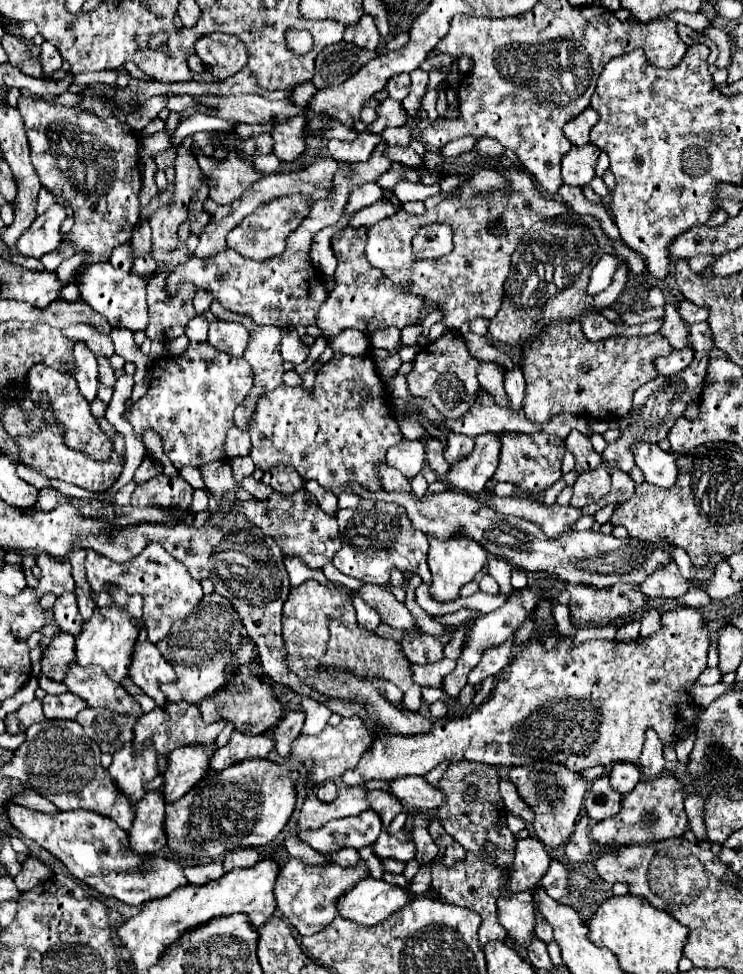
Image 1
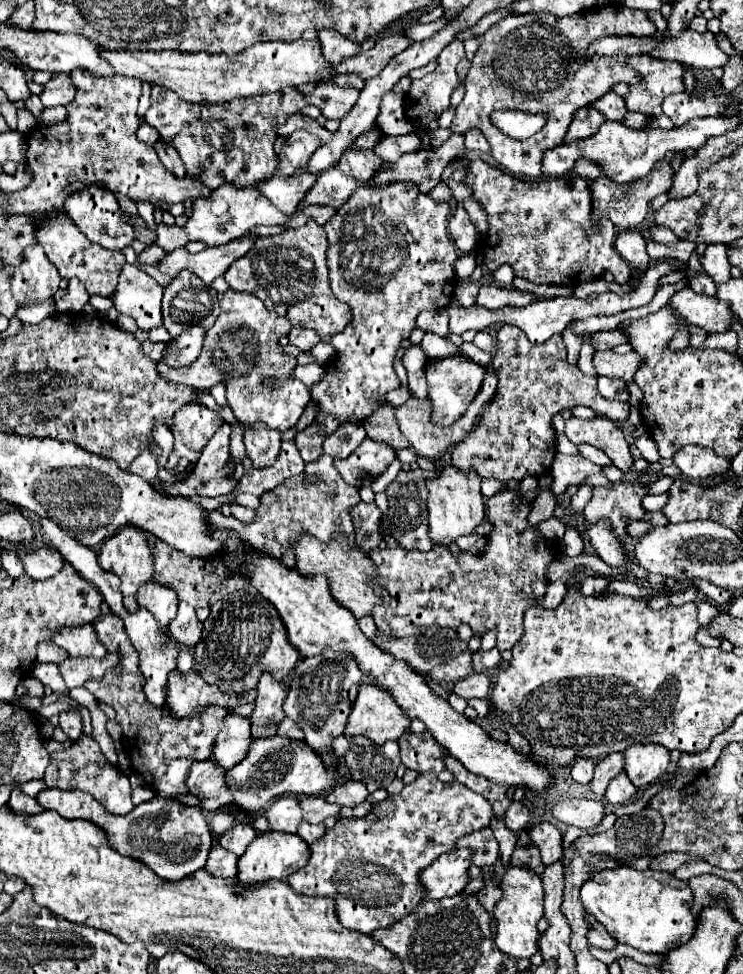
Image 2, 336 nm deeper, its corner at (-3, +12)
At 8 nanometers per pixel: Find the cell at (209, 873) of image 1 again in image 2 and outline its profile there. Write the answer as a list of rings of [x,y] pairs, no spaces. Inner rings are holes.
[[[220,844],[212,846],[206,870],[212,872],[214,876],[222,876],[222,878],[230,878],[236,876],[238,872],[238,856],[234,856],[230,850],[222,848]]]

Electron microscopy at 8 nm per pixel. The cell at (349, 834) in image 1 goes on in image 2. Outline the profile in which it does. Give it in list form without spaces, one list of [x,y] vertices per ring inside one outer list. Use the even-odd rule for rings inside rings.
[[[300,796],[298,800],[302,816],[312,824],[322,824],[326,818],[340,814],[340,806],[326,802],[322,796]]]

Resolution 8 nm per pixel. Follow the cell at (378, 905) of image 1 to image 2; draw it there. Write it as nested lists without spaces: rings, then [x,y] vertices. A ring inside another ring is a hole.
[[[458,848],[438,856],[430,868],[420,876],[420,882],[426,892],[426,900],[440,900],[446,896],[456,896],[470,882],[472,866],[472,848]]]

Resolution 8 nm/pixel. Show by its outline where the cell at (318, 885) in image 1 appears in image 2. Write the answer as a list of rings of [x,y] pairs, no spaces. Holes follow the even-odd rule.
[[[424,772],[412,784],[406,784],[398,794],[388,794],[386,800],[376,802],[364,818],[340,818],[334,828],[310,844],[312,856],[308,864],[288,878],[294,892],[304,896],[330,896],[336,900],[340,922],[358,932],[374,932],[400,922],[408,910],[416,910],[424,900],[420,872],[428,868],[440,854],[456,848],[458,840],[476,830],[488,828],[492,816],[486,798],[468,790],[460,782],[440,782],[436,774]]]

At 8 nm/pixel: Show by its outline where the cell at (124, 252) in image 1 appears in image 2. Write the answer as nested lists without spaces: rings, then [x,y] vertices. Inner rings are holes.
[[[86,186],[84,190],[74,192],[68,200],[66,200],[66,212],[70,216],[70,220],[84,232],[84,236],[96,244],[102,244],[104,248],[112,248],[112,250],[124,250],[126,246],[132,244],[134,240],[134,230],[130,224],[122,222],[122,212],[118,206],[118,200],[114,198],[112,192],[108,190],[100,190],[98,186]]]

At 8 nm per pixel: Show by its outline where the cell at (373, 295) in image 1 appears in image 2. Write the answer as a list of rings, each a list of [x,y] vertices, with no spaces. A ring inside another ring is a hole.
[[[396,182],[380,188],[356,188],[352,196],[340,206],[330,222],[324,224],[330,248],[328,248],[328,268],[330,268],[330,286],[338,300],[346,302],[352,308],[352,322],[344,332],[332,336],[334,358],[326,364],[326,376],[318,382],[310,394],[312,400],[320,404],[318,418],[324,426],[308,426],[304,432],[298,432],[294,442],[304,458],[304,462],[316,460],[322,454],[322,440],[346,422],[360,424],[374,410],[384,404],[384,394],[398,388],[400,380],[392,368],[394,356],[400,348],[400,342],[410,336],[416,328],[416,316],[424,310],[446,308],[454,292],[454,260],[458,258],[456,246],[448,234],[450,204],[438,202],[428,194],[420,192],[414,182]]]

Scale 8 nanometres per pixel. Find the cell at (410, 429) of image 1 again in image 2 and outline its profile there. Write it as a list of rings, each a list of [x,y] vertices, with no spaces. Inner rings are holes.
[[[382,406],[378,408],[370,418],[364,420],[366,434],[376,440],[376,442],[386,442],[392,448],[410,448],[410,442],[400,436],[396,420],[394,420],[394,408],[392,406]]]

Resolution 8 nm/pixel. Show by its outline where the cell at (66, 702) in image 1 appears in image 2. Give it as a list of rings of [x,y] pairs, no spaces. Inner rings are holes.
[[[62,712],[58,726],[64,730],[64,734],[66,734],[70,740],[80,740],[80,738],[84,736],[82,718],[80,718],[78,712]]]

